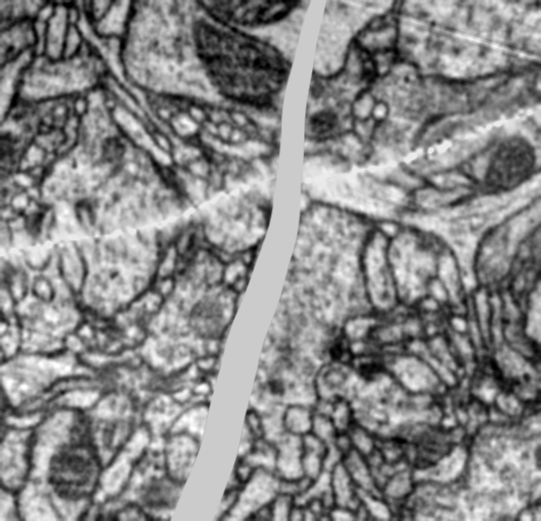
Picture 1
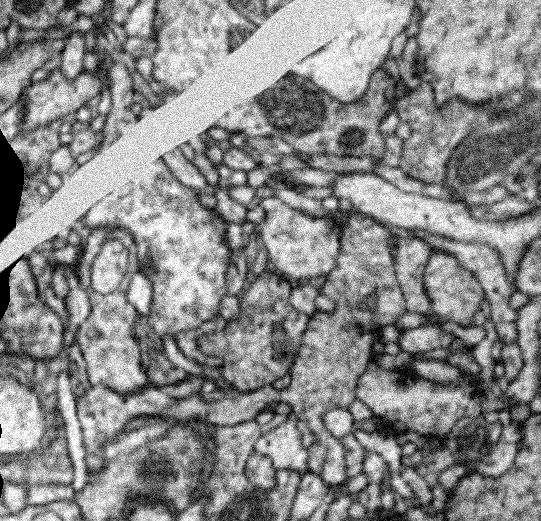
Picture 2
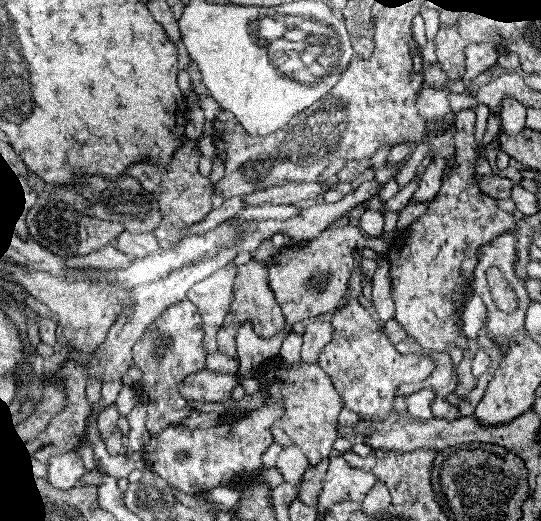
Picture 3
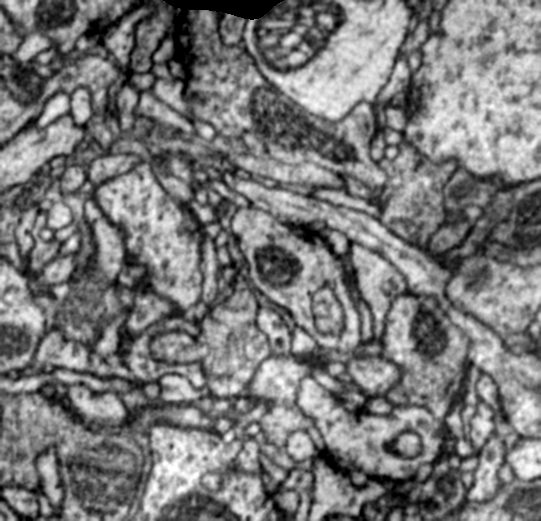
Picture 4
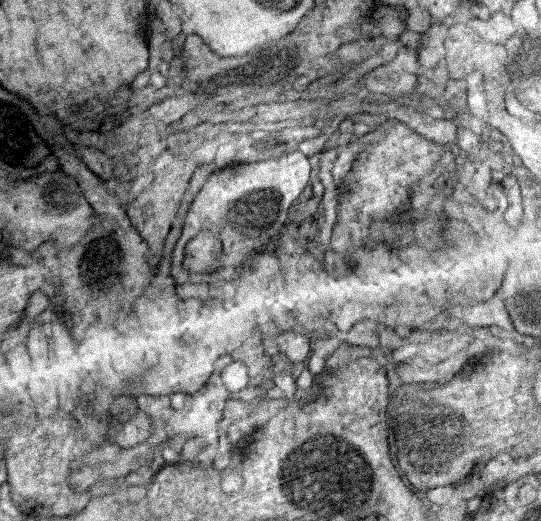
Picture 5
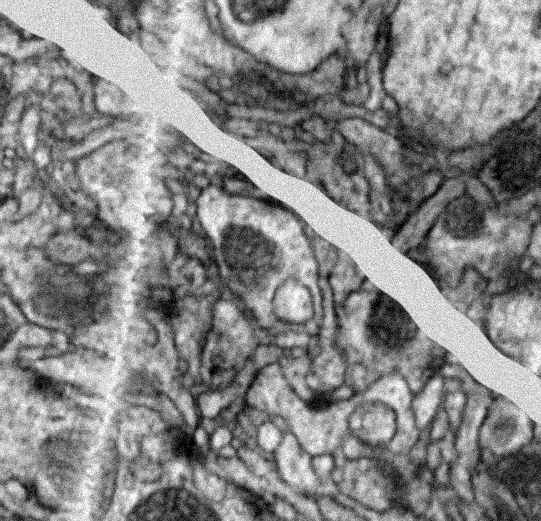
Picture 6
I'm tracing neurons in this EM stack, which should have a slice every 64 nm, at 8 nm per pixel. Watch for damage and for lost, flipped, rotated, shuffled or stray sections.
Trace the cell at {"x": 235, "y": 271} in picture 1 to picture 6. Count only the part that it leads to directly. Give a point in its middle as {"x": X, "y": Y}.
{"x": 230, "y": 343}

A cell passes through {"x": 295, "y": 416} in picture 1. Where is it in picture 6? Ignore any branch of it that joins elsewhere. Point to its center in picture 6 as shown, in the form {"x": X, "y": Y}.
{"x": 266, "y": 435}

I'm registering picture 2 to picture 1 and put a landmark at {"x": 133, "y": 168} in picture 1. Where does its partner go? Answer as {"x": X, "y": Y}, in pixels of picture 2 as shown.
{"x": 178, "y": 201}

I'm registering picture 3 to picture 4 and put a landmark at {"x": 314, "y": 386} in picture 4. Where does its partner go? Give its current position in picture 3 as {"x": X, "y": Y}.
{"x": 277, "y": 401}

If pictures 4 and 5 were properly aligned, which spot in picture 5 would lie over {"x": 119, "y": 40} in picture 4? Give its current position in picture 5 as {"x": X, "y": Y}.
{"x": 443, "y": 2}

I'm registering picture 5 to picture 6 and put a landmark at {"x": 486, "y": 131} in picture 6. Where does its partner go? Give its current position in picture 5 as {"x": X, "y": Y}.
{"x": 42, "y": 106}

